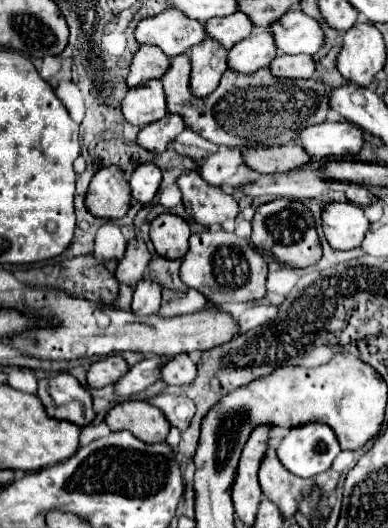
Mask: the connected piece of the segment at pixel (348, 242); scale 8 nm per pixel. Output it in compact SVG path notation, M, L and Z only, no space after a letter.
M330 202L324 208L322 230L334 250L352 250L362 244L370 222L362 208L352 202Z

